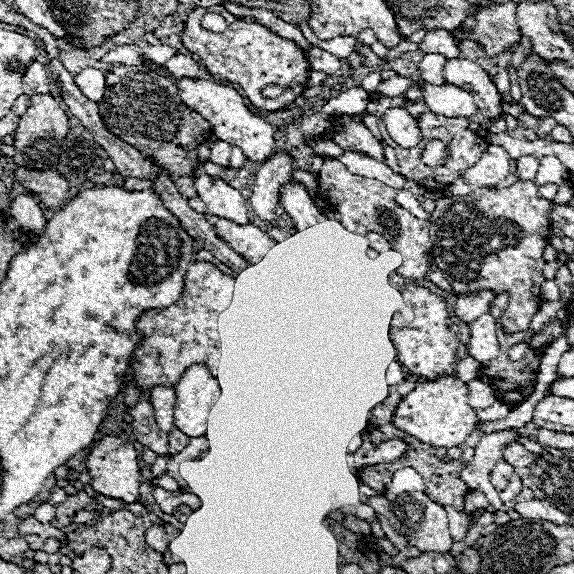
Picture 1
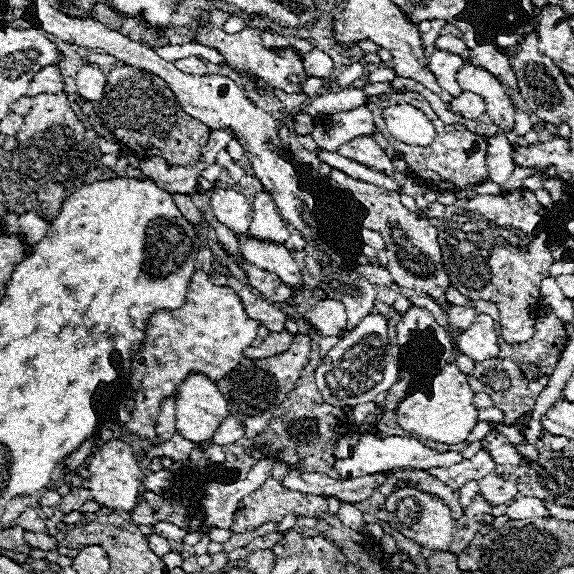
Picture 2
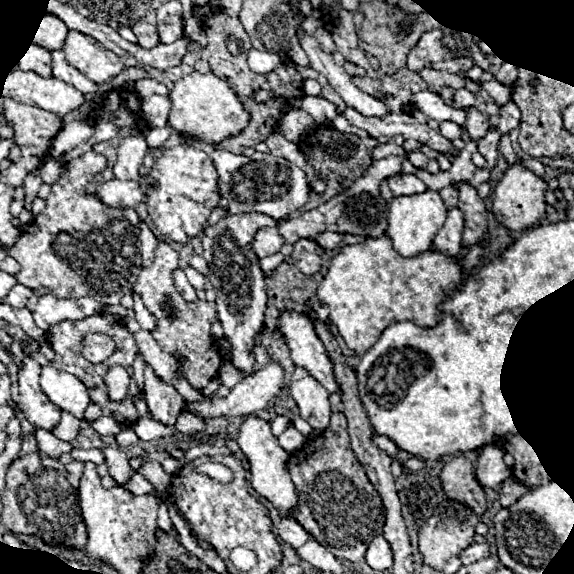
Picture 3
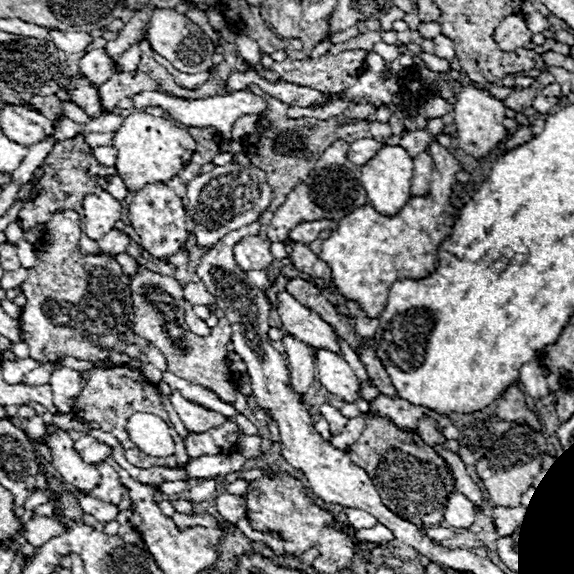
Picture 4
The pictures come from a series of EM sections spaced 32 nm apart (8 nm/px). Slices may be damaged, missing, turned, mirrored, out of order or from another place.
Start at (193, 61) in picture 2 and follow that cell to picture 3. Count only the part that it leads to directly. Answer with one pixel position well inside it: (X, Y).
(292, 532)

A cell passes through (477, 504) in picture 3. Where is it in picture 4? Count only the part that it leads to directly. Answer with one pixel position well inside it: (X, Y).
(511, 406)

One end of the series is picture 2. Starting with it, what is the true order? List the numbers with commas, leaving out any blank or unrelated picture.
2, 4, 1, 3

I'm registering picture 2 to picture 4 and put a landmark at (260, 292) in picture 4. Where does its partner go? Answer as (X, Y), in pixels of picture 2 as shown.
(313, 279)

